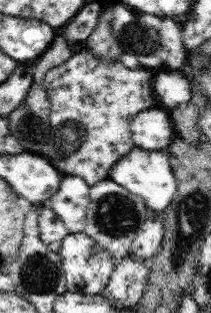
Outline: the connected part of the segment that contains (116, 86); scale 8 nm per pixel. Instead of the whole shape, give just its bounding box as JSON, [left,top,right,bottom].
[42,49,157,187]

